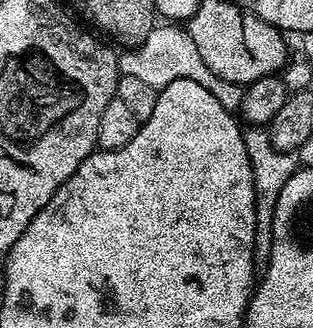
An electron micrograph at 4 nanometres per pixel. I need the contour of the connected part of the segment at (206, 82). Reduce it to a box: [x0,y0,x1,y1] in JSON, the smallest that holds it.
[117,25,243,112]

